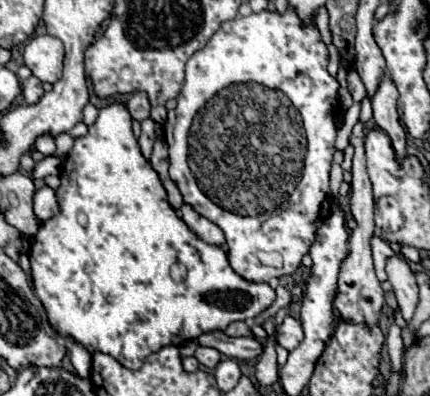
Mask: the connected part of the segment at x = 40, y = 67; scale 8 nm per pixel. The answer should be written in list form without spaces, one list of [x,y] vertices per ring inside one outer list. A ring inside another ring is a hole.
[[[37,35],[25,45],[25,65],[41,81],[55,83],[61,79],[63,71],[63,43],[51,35]]]

